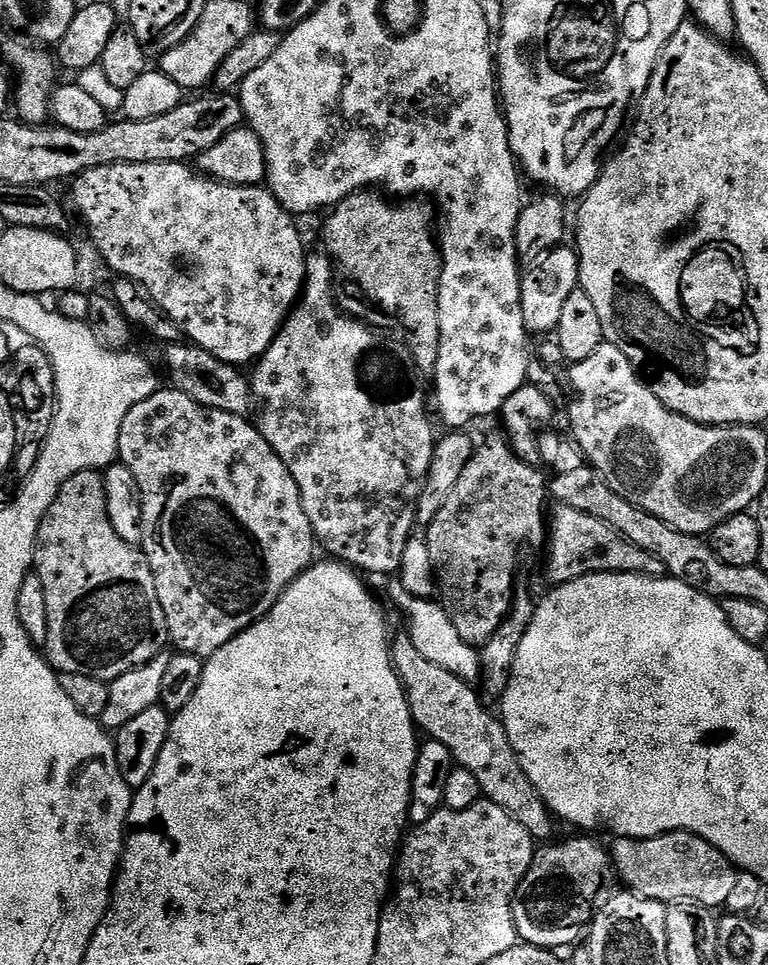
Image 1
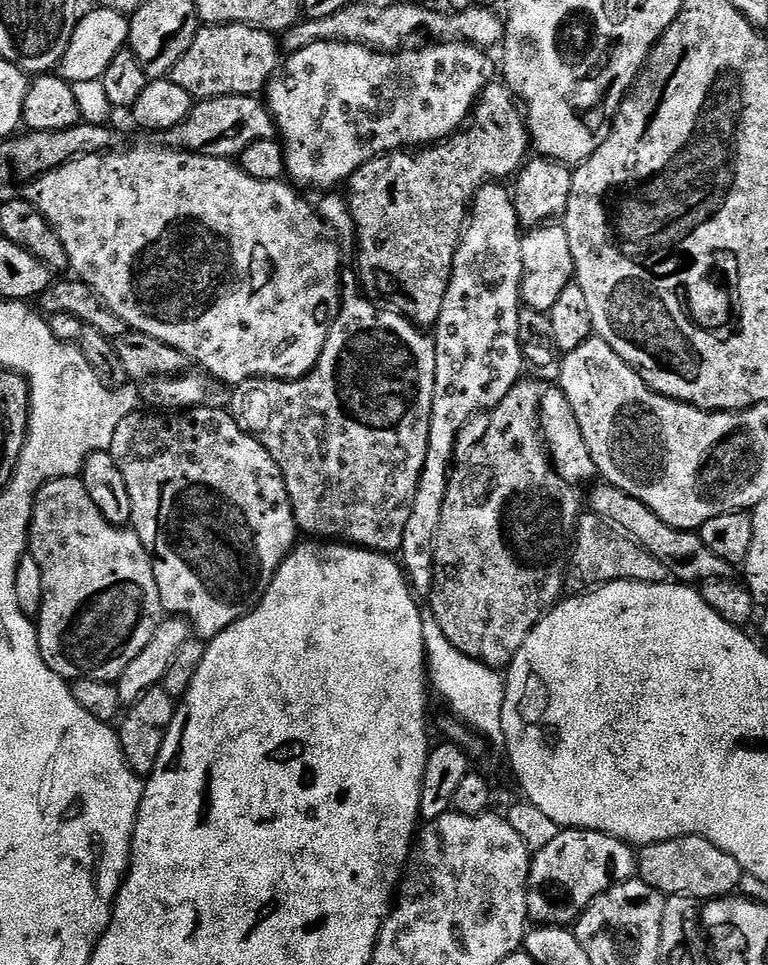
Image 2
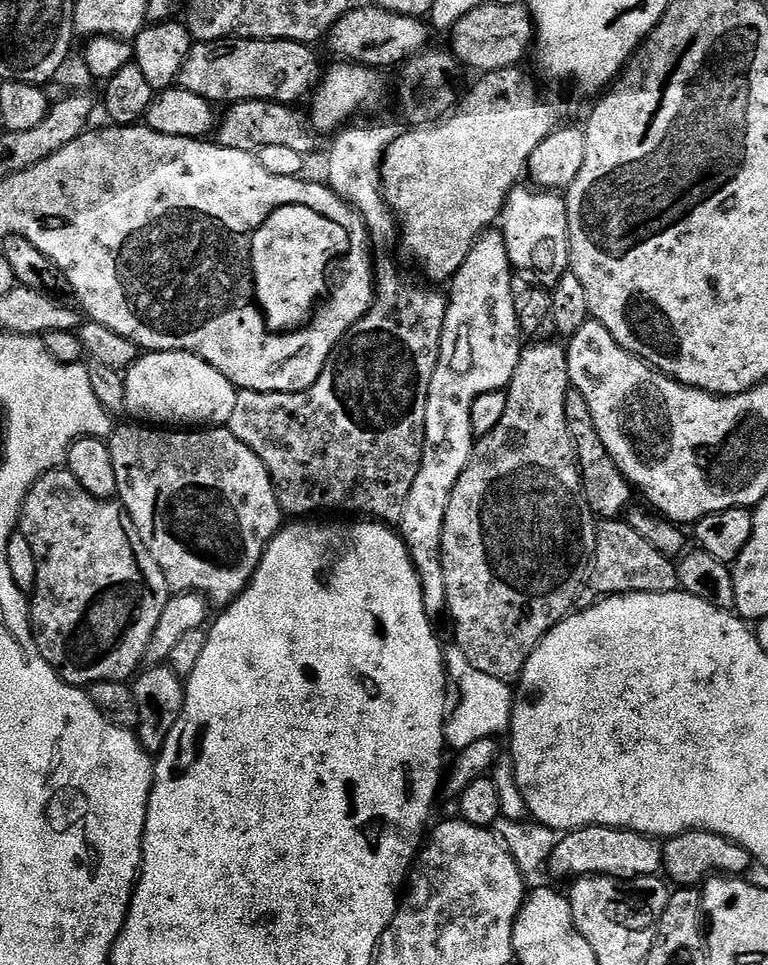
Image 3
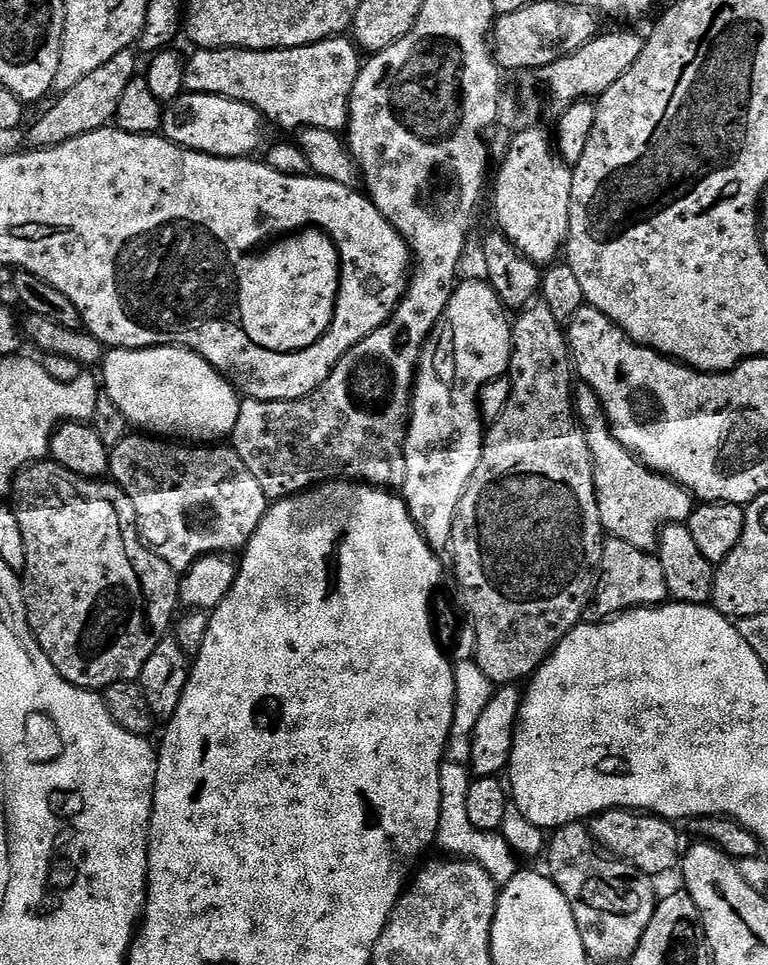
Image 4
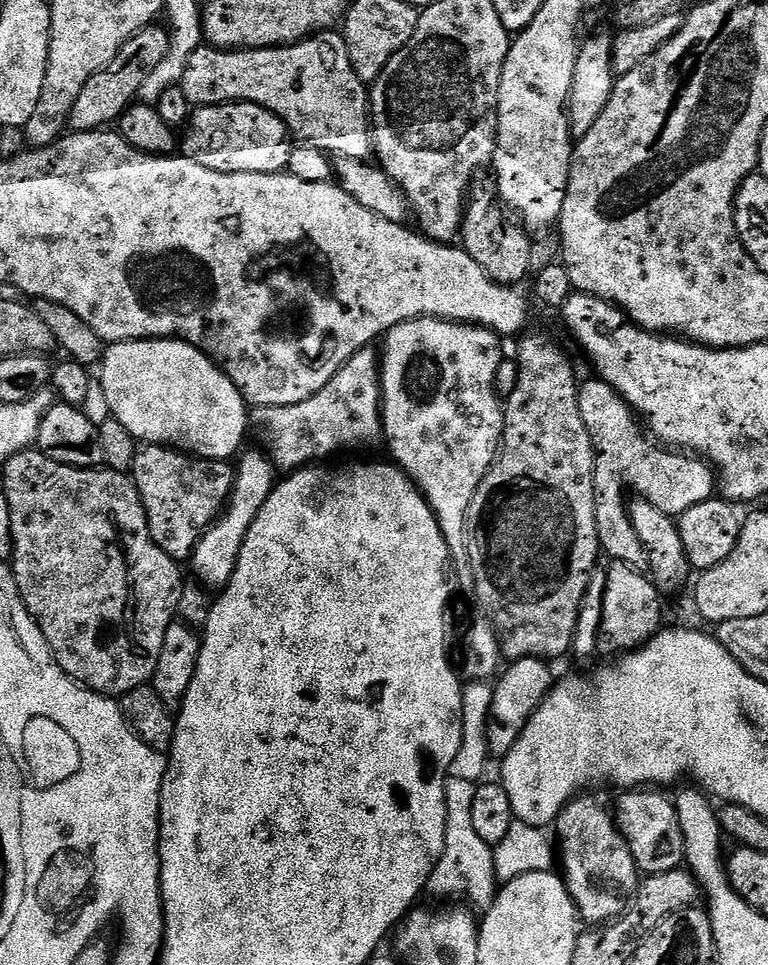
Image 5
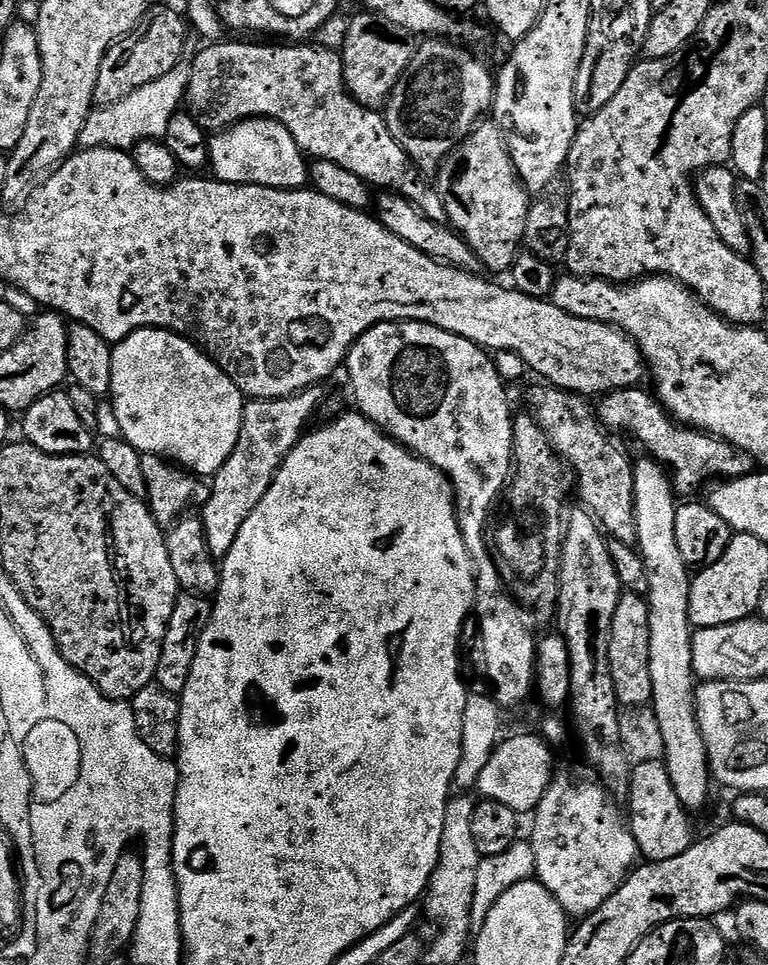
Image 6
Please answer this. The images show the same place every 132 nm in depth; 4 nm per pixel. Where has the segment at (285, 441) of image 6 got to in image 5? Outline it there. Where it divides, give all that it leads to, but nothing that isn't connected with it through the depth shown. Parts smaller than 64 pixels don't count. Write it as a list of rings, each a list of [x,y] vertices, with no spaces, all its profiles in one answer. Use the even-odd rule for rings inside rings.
[[[241,451],[235,461],[236,477],[232,480],[232,492],[228,495],[224,511],[200,535],[196,549],[190,557],[192,572],[196,575],[193,577],[209,590],[223,590],[230,582],[230,578],[238,566],[238,558],[246,534],[250,530],[250,526],[254,526],[254,518],[258,518],[262,506],[266,506],[266,498],[270,498],[272,489],[278,480],[277,469],[269,460],[267,451],[248,451]]]

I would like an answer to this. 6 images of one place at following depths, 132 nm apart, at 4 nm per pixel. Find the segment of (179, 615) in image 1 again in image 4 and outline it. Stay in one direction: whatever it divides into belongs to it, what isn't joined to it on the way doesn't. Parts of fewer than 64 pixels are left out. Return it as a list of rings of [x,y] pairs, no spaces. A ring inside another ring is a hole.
[[[130,434],[126,438],[122,438],[122,442],[116,448],[111,449],[110,476],[115,484],[128,495],[130,502],[134,506],[136,511],[136,529],[140,532],[141,542],[155,556],[162,558],[162,562],[166,562],[178,574],[187,572],[194,562],[198,562],[204,556],[236,554],[247,548],[248,539],[252,537],[254,530],[258,530],[262,518],[270,507],[270,502],[262,494],[262,486],[258,486],[254,474],[250,474],[250,470],[246,470],[246,462],[242,462],[242,458],[238,458],[238,454],[230,446],[181,446],[179,443],[169,442],[167,439],[157,438],[151,434]]]

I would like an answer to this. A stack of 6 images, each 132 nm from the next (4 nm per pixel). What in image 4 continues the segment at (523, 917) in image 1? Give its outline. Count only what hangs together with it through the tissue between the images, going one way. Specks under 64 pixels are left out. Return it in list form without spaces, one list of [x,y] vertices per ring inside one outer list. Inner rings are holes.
[[[611,808],[591,817],[590,831],[592,839],[607,850],[615,859],[634,866],[639,872],[659,878],[682,860],[680,836],[676,833],[677,825],[660,816],[649,816],[643,812],[634,812],[626,808]]]

